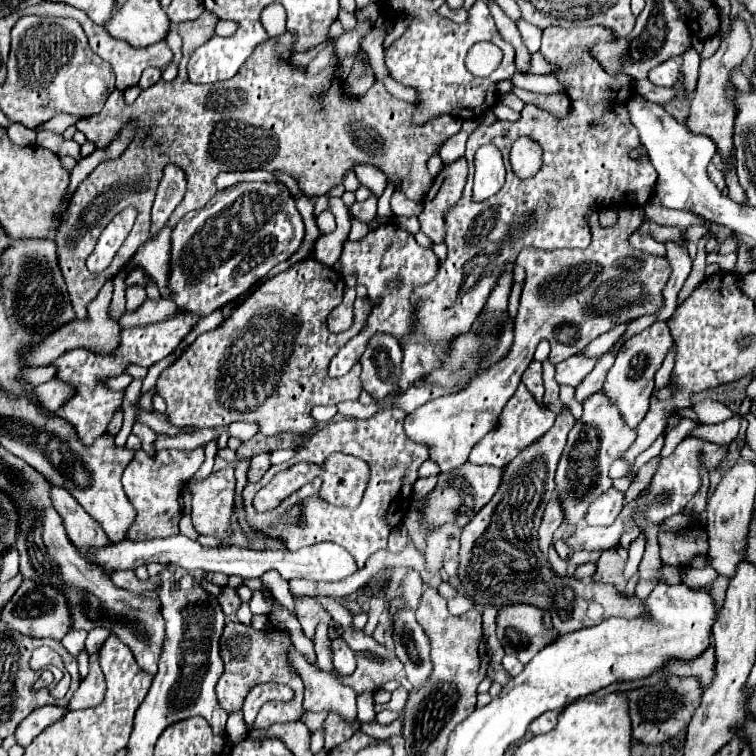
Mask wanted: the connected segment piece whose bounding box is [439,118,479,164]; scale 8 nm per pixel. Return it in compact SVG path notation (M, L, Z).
M471 118L471 120L463 120L463 126L461 130L457 132L457 136L449 138L441 150L439 150L439 156L441 160L447 164L447 162L453 162L457 158L461 158L465 154L465 142L467 142L467 136L473 132L473 128L479 126L479 120L477 118Z

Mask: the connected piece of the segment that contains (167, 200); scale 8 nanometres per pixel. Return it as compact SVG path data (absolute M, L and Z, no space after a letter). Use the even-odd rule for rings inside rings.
M172 164L166 166L153 202L151 234L157 234L157 230L161 230L167 224L171 212L179 206L186 190L187 181L184 172Z

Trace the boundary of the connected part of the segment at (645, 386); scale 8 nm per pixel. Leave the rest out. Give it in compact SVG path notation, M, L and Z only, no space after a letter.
M655 322L653 326L645 328L641 334L627 340L625 346L619 350L613 366L609 368L609 374L603 384L603 394L609 400L613 400L619 414L623 416L623 422L629 428L637 428L649 410L649 396L653 392L653 376L661 368L671 342L673 338L669 334L667 322Z

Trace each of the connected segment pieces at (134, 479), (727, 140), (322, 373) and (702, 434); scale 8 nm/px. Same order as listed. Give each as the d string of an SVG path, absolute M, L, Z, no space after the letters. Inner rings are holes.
M203 448L195 450L159 450L153 456L147 452L137 452L135 458L129 462L129 466L123 472L123 488L131 502L131 506L137 510L137 518L133 520L133 526L129 528L127 538L129 540L153 540L153 538L169 538L179 534L179 494L183 492L183 486L189 482L189 478L201 468L205 460Z
M733 18L729 32L721 34L719 50L711 58L703 60L701 68L699 68L699 80L697 80L695 96L691 102L691 116L689 116L687 126L693 134L705 134L705 136L713 138L713 142L717 144L717 150L721 152L723 158L727 158L731 154L733 122L737 118L737 110L733 110L733 98L729 98L729 94L725 94L725 86L729 86L731 72L743 64L749 50L751 50L751 36L749 36L747 24L741 18Z
M305 258L293 264L289 270L267 278L251 296L247 296L247 300L233 308L231 316L223 320L219 328L201 334L169 368L161 372L155 388L167 402L167 414L171 422L175 426L215 428L241 420L261 426L261 432L265 436L273 436L279 432L293 432L305 436L317 424L311 416L313 406L331 406L343 400L359 400L361 366L355 366L343 378L333 380L327 374L327 364L333 354L363 328L373 302L369 302L367 298L357 298L353 308L353 326L343 334L331 334L327 330L327 316L335 306L341 304L343 292L343 276L335 268L319 268L319 262L314 258Z
M733 416L725 420L725 422L719 422L719 424L709 424L709 426L699 426L691 432L691 436L697 436L697 438L703 438L703 440L709 440L709 442L715 442L715 444L730 444L737 438L739 429L741 426L741 420L738 416Z

